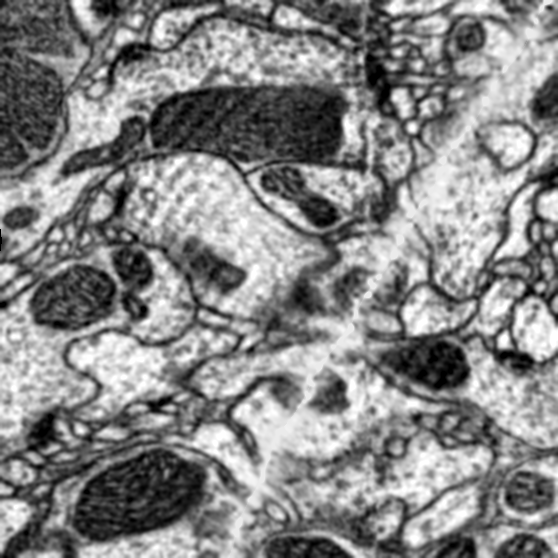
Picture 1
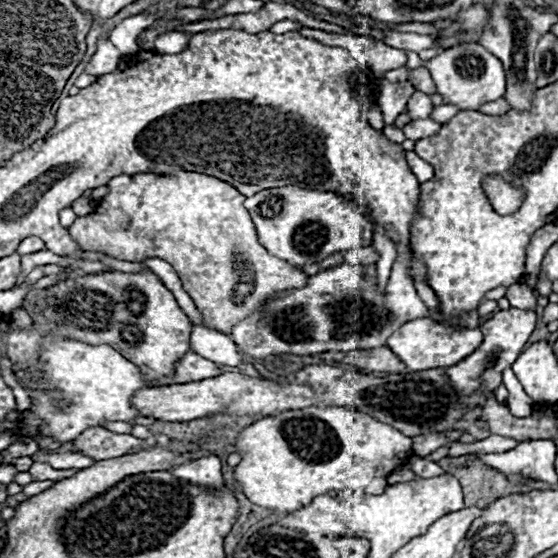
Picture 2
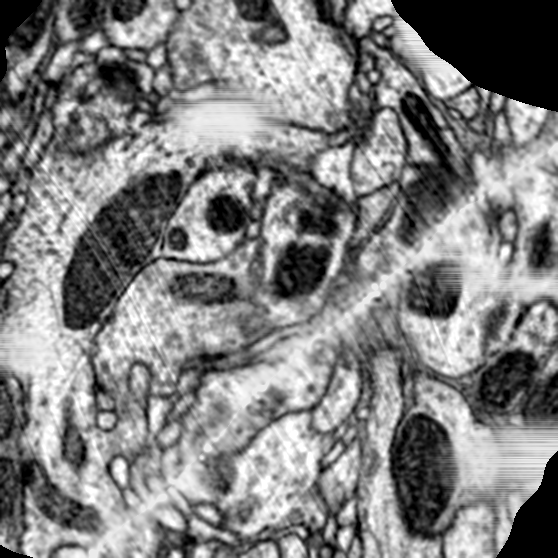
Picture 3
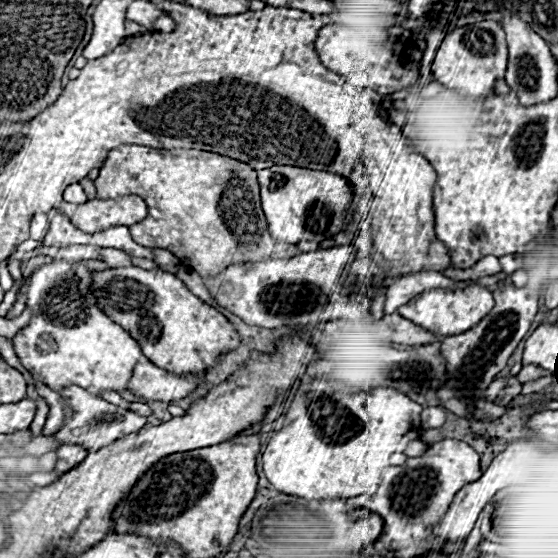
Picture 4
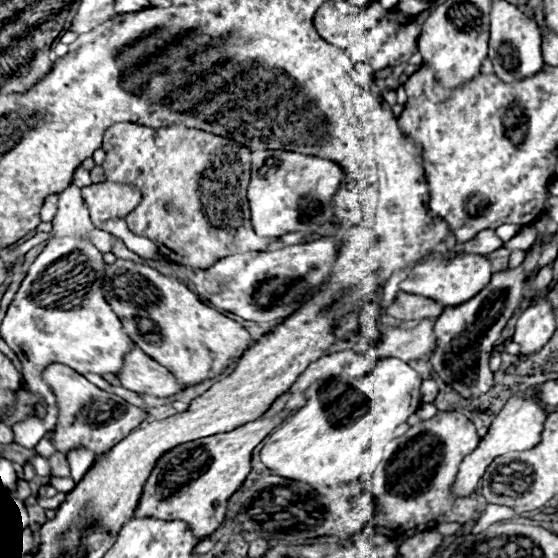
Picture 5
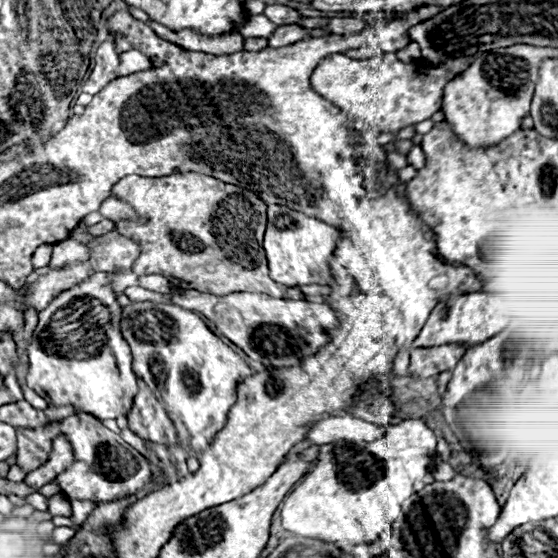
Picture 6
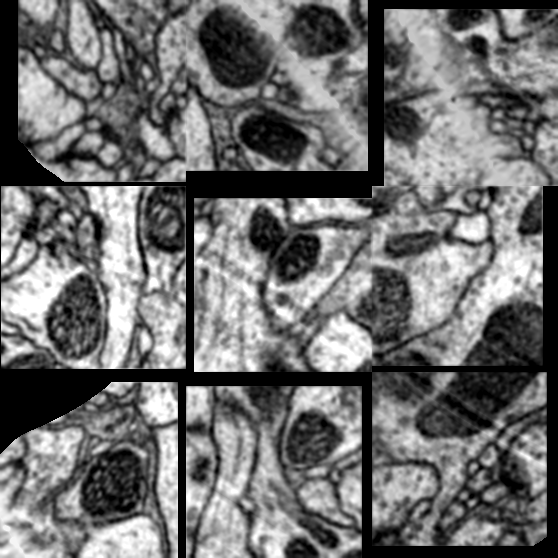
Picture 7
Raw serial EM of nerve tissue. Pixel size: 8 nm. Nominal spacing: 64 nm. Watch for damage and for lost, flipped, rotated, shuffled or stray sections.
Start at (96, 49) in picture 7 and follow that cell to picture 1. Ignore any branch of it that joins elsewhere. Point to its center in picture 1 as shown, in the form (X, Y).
(538, 334)

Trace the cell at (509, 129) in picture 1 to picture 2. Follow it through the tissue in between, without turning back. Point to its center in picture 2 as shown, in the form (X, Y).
(505, 197)

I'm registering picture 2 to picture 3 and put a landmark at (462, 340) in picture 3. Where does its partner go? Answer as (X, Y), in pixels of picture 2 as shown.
(292, 492)

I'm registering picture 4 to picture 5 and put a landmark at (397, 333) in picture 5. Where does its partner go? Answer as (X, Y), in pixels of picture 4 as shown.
(393, 360)

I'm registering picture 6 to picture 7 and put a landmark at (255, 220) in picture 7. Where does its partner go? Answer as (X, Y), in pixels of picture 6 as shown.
(278, 399)

